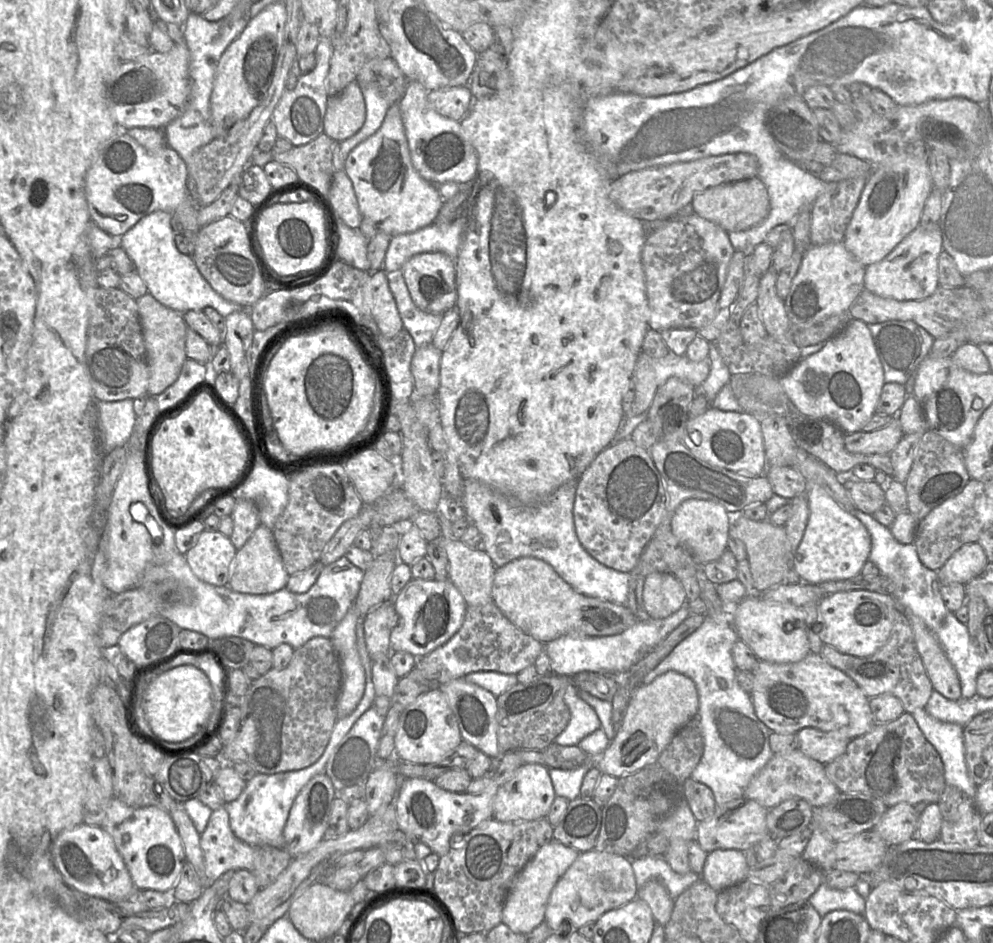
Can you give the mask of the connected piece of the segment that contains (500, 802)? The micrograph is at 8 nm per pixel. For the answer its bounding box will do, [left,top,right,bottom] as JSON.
[492,764,556,822]

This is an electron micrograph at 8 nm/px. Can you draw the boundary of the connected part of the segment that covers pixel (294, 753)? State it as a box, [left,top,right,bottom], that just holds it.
[220,636,342,774]

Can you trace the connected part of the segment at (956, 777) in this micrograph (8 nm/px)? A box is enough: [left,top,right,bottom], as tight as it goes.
[911,708,977,798]

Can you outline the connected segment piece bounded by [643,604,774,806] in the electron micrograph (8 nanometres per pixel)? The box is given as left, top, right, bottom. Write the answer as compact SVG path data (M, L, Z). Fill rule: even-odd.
M724 604L724 610L717 615L708 615L702 625L684 638L651 671L643 684L651 683L656 677L675 671L691 678L697 688L700 720L703 737L703 755L690 778L708 786L717 806L741 799L751 779L773 757L769 744L771 731L757 717L749 693L738 684L732 647L739 639L731 608Z

